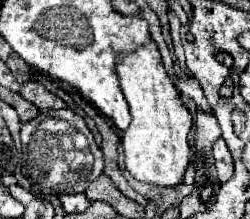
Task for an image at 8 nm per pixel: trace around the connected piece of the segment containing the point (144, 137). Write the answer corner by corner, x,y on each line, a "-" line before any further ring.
153,38
145,40
143,46
125,56
117,56
115,68
131,110
131,124
121,138
125,150
125,168
135,180
145,184
167,188
181,184
193,156
187,142
193,118
181,100
175,78
165,72
159,48

